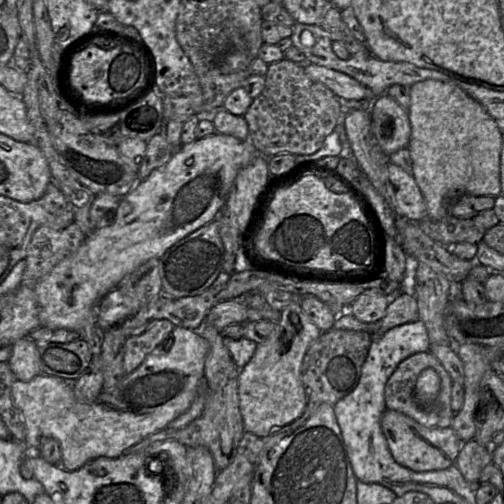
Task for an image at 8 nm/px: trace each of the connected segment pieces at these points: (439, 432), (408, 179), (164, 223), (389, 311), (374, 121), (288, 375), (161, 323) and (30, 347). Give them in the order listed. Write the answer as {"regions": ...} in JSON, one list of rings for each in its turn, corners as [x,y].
{"regions":[[[[386,409],[381,417],[381,429],[394,460],[415,472],[443,470],[455,464],[462,442],[451,427],[428,428],[414,419]]],[[[390,162],[388,176],[394,191],[395,216],[417,222],[425,219],[427,217],[425,200],[413,176]]],[[[217,132],[202,139],[196,138],[193,142],[178,147],[171,159],[165,165],[153,170],[146,179],[138,181],[131,191],[122,197],[117,210],[116,218],[110,226],[95,229],[90,235],[86,236],[84,242],[74,253],[60,261],[50,273],[40,280],[36,286],[36,295],[40,306],[39,320],[41,326],[49,329],[67,329],[76,332],[81,339],[85,340],[89,344],[93,356],[100,356],[105,332],[105,330],[100,327],[98,321],[98,306],[101,300],[109,292],[117,288],[129,274],[134,272],[141,265],[145,264],[151,259],[160,259],[167,252],[167,250],[169,250],[177,242],[215,220],[225,207],[227,198],[230,194],[238,172],[250,164],[258,155],[260,155],[259,152],[250,140],[243,141],[233,136],[224,135]]],[[[401,293],[388,305],[383,318],[377,323],[377,336],[381,336],[393,327],[419,320],[416,298]]],[[[386,93],[377,97],[371,113],[371,131],[386,155],[406,148],[411,136],[407,110]]],[[[299,302],[291,303],[281,311],[280,320],[275,324],[273,332],[264,342],[257,345],[251,360],[239,371],[239,406],[246,432],[264,437],[303,414],[307,405],[307,397],[301,380],[301,366],[310,345],[318,339],[321,333],[303,312]]],[[[158,320],[141,335],[130,336],[126,341],[123,360],[125,374],[138,368],[150,353],[162,349],[175,327],[168,320]]],[[[24,337],[11,345],[11,356],[7,363],[18,380],[29,381],[42,373],[37,343]]]]}

